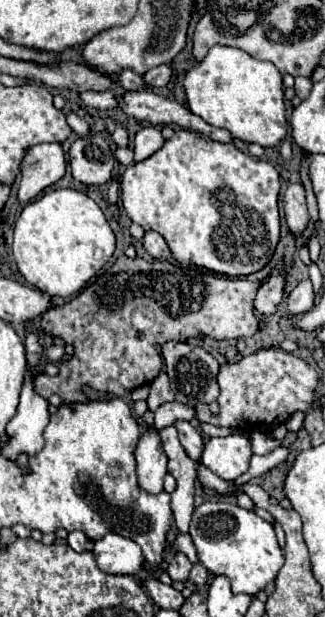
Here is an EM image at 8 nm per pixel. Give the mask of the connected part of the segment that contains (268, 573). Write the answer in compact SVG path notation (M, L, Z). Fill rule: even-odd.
M226 500L202 502L190 524L190 536L194 540L200 562L216 576L228 576L234 594L254 596L272 582L284 564L284 554L278 546L272 524L262 520L250 510L234 506Z

